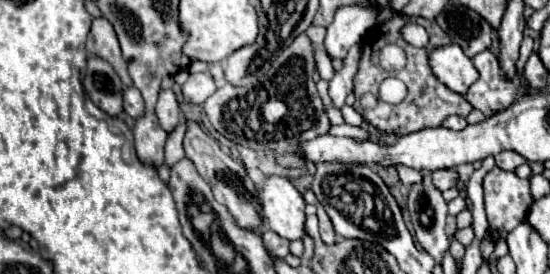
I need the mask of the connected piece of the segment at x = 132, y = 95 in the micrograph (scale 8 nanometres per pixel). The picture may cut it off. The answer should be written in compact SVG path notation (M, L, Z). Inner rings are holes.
M134 86L124 90L124 112L130 114L132 118L144 116L144 98L142 98L140 90Z

